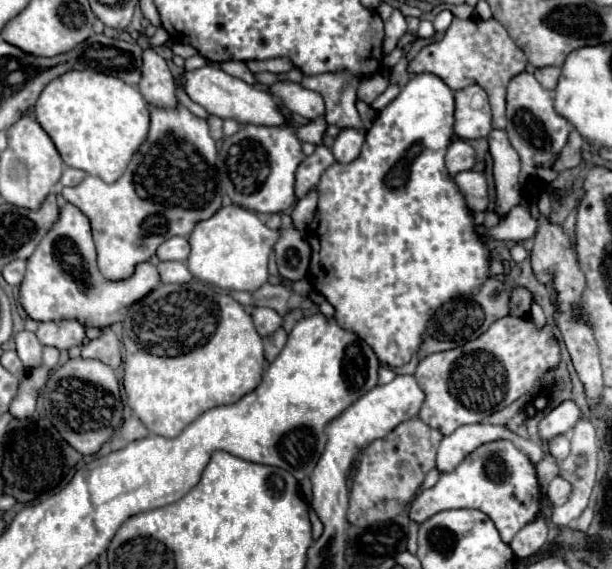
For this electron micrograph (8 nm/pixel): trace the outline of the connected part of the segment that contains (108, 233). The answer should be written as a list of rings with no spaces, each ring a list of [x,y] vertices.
[[[182,103],[174,109],[150,107],[150,131],[146,143],[134,153],[122,177],[114,183],[104,183],[100,177],[88,175],[70,193],[70,203],[76,205],[92,223],[92,235],[98,249],[98,267],[106,279],[126,279],[134,271],[134,263],[148,261],[160,243],[174,235],[188,237],[192,227],[212,217],[222,207],[222,193],[216,191],[216,143],[208,133],[208,123],[192,115]]]

